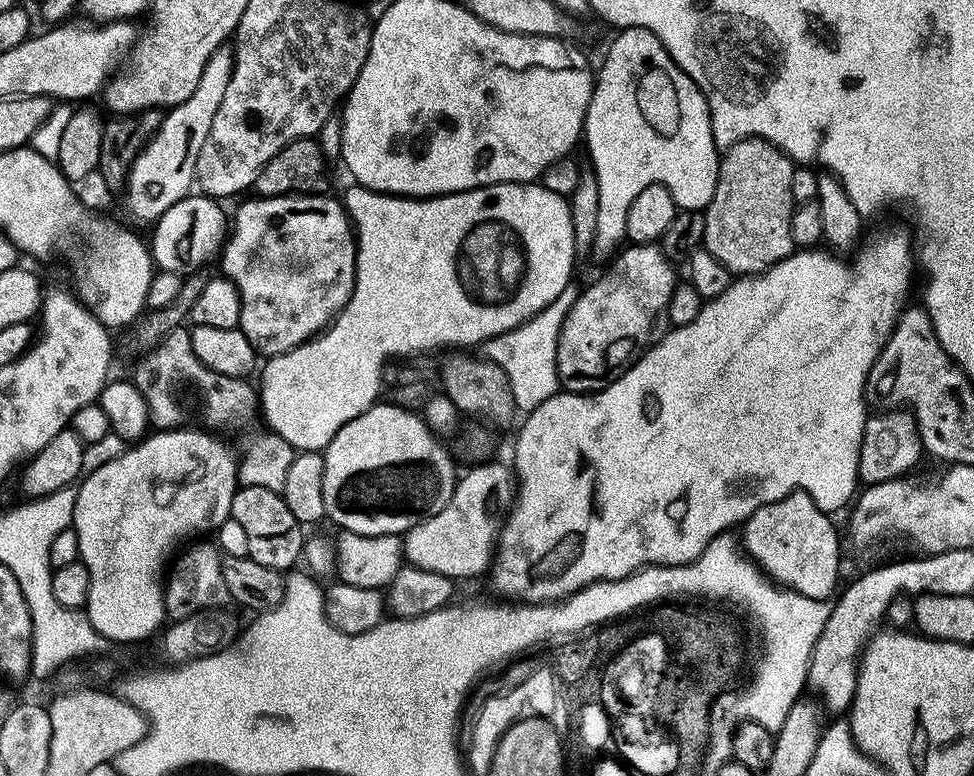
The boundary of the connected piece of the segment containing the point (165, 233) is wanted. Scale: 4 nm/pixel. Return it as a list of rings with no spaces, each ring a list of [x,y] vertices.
[[[189,194],[158,217],[150,239],[150,251],[153,265],[159,271],[187,274],[194,266],[204,266],[212,255],[213,259],[221,251],[226,240],[226,224],[224,228],[224,212],[216,204],[219,203],[213,197]]]

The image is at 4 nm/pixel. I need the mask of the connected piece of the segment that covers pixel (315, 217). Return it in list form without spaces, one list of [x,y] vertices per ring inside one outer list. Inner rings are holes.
[[[289,194],[286,196],[266,196],[248,200],[236,212],[236,225],[231,225],[230,235],[219,253],[219,271],[236,284],[240,291],[240,302],[242,305],[242,331],[252,342],[253,348],[261,357],[271,358],[280,355],[281,352],[289,352],[292,348],[298,347],[305,340],[312,339],[321,330],[329,327],[336,315],[340,313],[348,304],[348,299],[352,297],[352,291],[356,285],[356,237],[350,217],[341,201],[336,200],[329,194]]]

